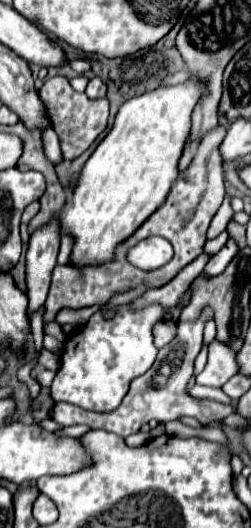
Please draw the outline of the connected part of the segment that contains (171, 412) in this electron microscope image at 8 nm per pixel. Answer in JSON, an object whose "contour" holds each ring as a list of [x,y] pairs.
{"contour":[[[204,308],[200,318],[196,322],[178,322],[178,336],[160,350],[154,366],[144,374],[132,380],[128,394],[124,396],[122,404],[112,410],[112,412],[86,412],[74,404],[66,404],[66,402],[56,402],[54,404],[54,412],[52,412],[52,420],[58,422],[60,426],[74,426],[74,424],[86,424],[90,428],[102,428],[106,432],[114,432],[122,438],[138,432],[144,424],[148,424],[150,420],[178,420],[180,416],[192,416],[196,418],[200,424],[214,424],[214,420],[222,420],[224,416],[234,412],[234,406],[226,406],[220,404],[216,400],[198,400],[186,394],[186,384],[194,372],[194,358],[198,356],[200,348],[202,348],[202,334],[204,334],[204,322],[208,318],[212,318],[214,312],[210,308]]]}

